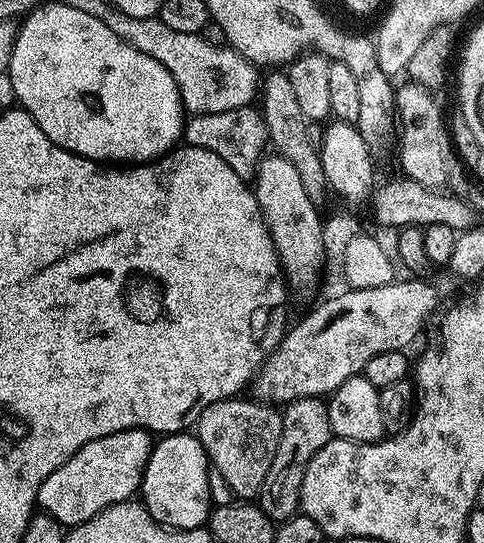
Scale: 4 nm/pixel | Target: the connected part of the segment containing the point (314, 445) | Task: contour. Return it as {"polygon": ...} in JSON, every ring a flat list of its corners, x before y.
{"polygon":[[319,397,296,398,281,410,282,436,278,438,278,448,274,450,274,458,266,480,257,494,256,503,271,517,274,522,289,521,299,512,298,483,306,458,313,456,332,440,330,420,326,410,327,402]]}

